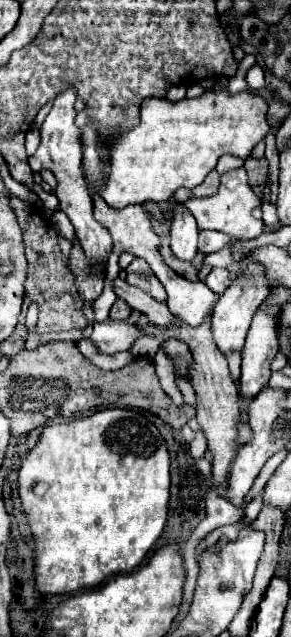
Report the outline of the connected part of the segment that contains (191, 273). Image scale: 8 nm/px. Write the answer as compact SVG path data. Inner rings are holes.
M162 247L162 249L160 249L160 253L162 253L162 257L166 259L166 263L168 263L168 265L178 273L178 275L182 275L184 279L188 279L188 281L192 281L192 283L194 283L194 281L196 281L196 283L200 281L200 277L198 277L198 273L200 273L200 271L198 271L190 261L174 259L174 253L170 251L170 247Z

